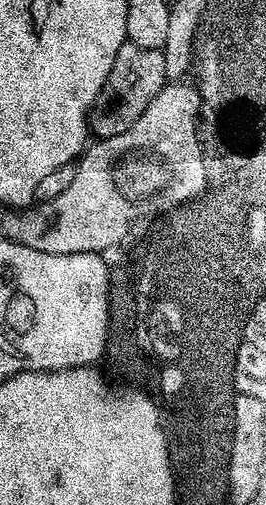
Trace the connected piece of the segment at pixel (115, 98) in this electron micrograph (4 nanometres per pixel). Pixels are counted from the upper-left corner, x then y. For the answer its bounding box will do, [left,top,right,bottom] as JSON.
[88,40,164,139]

